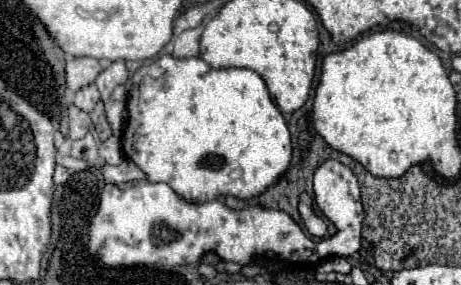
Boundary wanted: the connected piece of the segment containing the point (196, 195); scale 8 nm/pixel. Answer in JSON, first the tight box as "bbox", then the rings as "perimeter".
{"bbox":[121,26,291,204],"perimeter":[[[201,26],[199,28],[193,28],[193,30],[185,30],[177,36],[175,40],[175,48],[173,48],[173,56],[169,54],[163,54],[159,56],[153,62],[143,64],[129,80],[129,98],[127,98],[127,128],[123,130],[123,136],[121,136],[121,142],[123,142],[123,152],[127,156],[127,160],[131,160],[133,164],[137,164],[149,182],[165,182],[169,184],[175,194],[187,202],[193,202],[193,204],[199,204],[199,202],[209,202],[209,200],[215,200],[219,196],[227,196],[227,194],[233,194],[237,198],[253,198],[253,196],[259,196],[263,194],[273,182],[277,182],[279,174],[283,174],[291,162],[291,136],[289,136],[289,130],[287,130],[287,124],[281,116],[281,112],[275,108],[275,104],[271,102],[269,98],[269,92],[267,92],[267,86],[263,82],[263,78],[253,72],[253,70],[247,70],[247,68],[225,68],[225,70],[213,70],[209,64],[205,64],[200,56],[199,50],[199,38],[201,38]]]}

